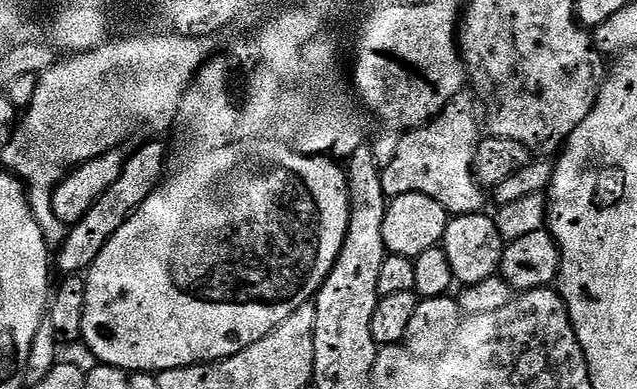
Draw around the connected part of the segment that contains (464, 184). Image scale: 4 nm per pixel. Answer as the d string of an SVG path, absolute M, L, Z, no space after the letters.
M470 92L458 93L435 120L427 125L420 125L417 129L404 132L400 136L397 155L393 155L393 163L389 163L389 167L383 170L383 186L385 195L389 199L410 193L420 193L429 195L429 199L437 199L437 203L441 203L441 207L445 207L449 215L484 212L485 193L479 188L473 175L473 159L481 140L481 117L480 114L479 117L475 114L475 105L477 109L476 98Z

